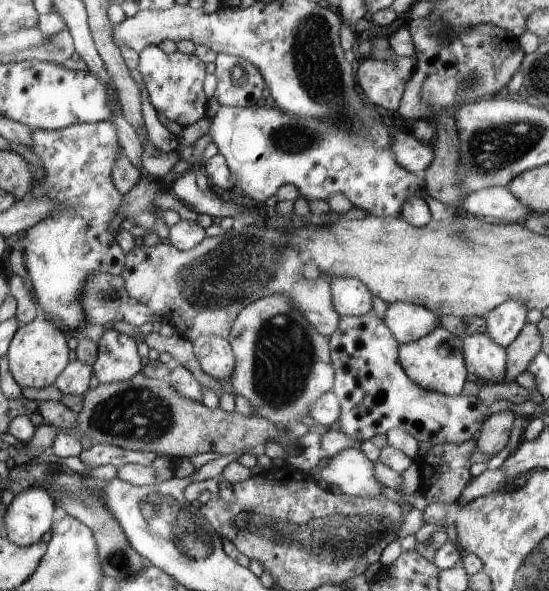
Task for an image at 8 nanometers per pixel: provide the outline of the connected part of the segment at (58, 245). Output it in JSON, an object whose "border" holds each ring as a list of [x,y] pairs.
{"border":[[[111,120],[94,123],[77,123],[65,129],[48,131],[32,129],[32,153],[41,159],[47,171],[47,179],[43,184],[36,181],[31,194],[36,197],[53,199],[60,208],[53,216],[37,223],[27,229],[27,236],[19,244],[23,245],[23,257],[26,262],[28,279],[33,286],[37,304],[43,308],[45,316],[55,326],[65,326],[72,336],[79,339],[84,338],[83,334],[77,335],[75,332],[79,324],[86,322],[86,314],[83,310],[82,296],[86,289],[87,281],[95,273],[107,273],[119,276],[123,272],[123,262],[125,254],[115,242],[115,238],[109,234],[109,222],[117,214],[117,208],[121,209],[123,202],[122,193],[114,185],[111,171],[118,161],[119,153],[122,152],[121,139],[118,137],[118,129]]]}

